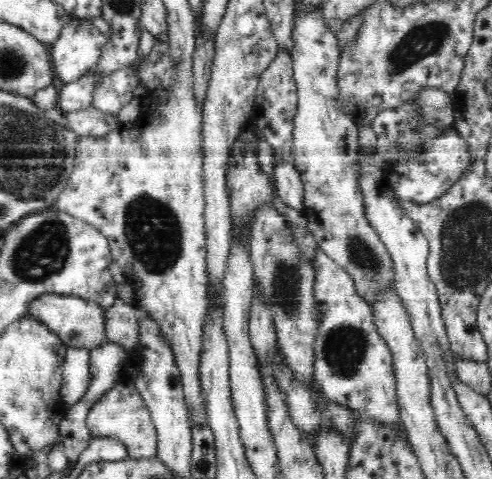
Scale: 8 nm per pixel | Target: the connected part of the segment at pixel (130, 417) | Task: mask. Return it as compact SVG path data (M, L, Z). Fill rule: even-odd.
M123 378L98 398L94 407L89 411L86 425L92 438L116 438L126 446L130 458L154 458L157 456L158 433L156 433L154 423L151 422L150 411L143 405L139 392Z

